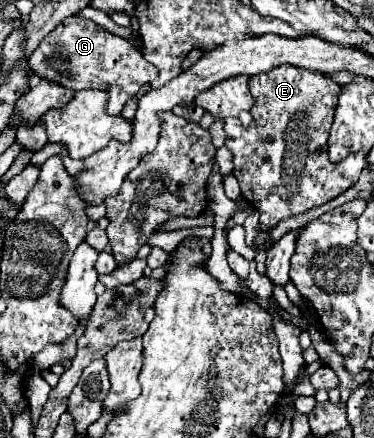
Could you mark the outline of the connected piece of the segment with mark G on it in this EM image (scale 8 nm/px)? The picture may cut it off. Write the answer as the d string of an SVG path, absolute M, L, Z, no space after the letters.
M66 17L50 31L40 47L28 59L30 69L46 79L62 83L74 91L80 89L102 89L108 91L110 99L106 105L108 113L120 113L126 101L136 95L142 85L150 85L158 77L158 69L142 57L142 51L124 37L116 37L88 21L84 17Z

